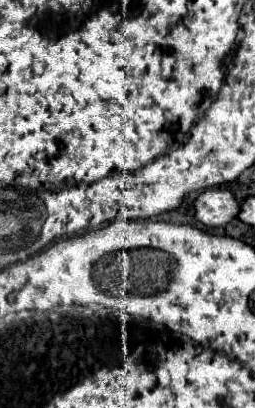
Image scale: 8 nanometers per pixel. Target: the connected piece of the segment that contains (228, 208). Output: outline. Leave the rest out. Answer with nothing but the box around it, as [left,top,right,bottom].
[195,189,239,227]

